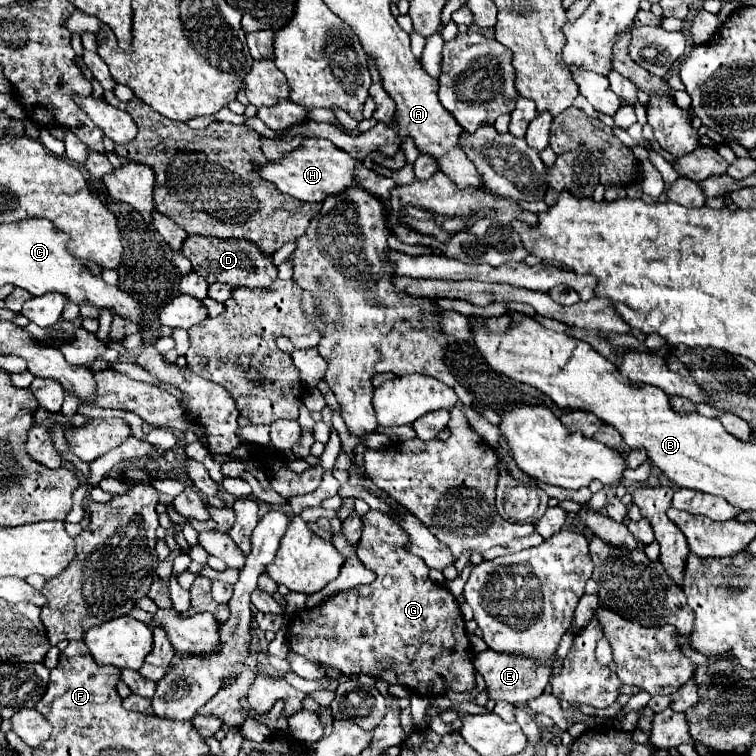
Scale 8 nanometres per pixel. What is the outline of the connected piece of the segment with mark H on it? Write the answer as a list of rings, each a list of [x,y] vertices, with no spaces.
[[[302,137],[302,145],[294,151],[288,151],[288,153],[282,153],[280,161],[266,161],[264,165],[254,165],[256,173],[274,183],[282,193],[288,193],[292,195],[294,199],[300,199],[300,201],[324,201],[328,195],[332,193],[340,193],[344,191],[346,187],[352,185],[352,179],[358,179],[360,185],[374,193],[376,197],[388,201],[390,197],[390,189],[396,185],[390,177],[382,177],[378,175],[376,171],[370,171],[366,169],[362,163],[354,161],[346,151],[338,149],[332,141],[328,139],[320,139],[320,137]]]

